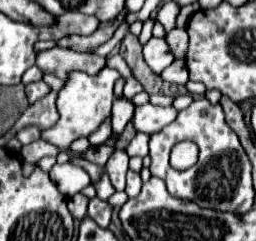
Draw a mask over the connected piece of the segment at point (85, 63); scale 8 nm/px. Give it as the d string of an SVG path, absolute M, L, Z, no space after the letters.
M53 47L37 55L37 67L41 67L43 73L57 75L59 79L65 81L71 71L85 71L89 75L97 75L105 67L105 57Z

